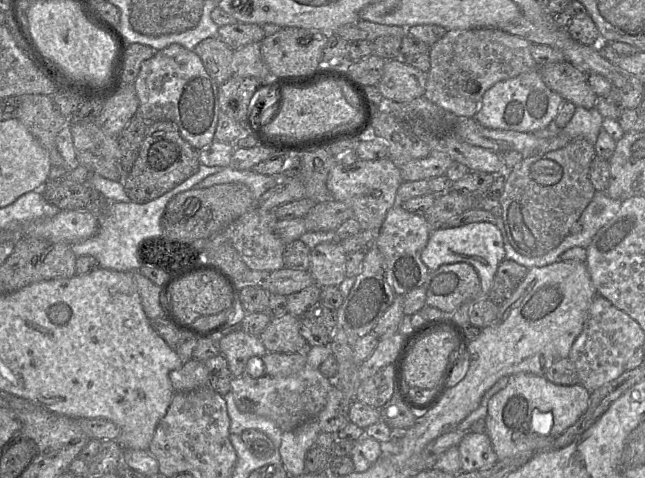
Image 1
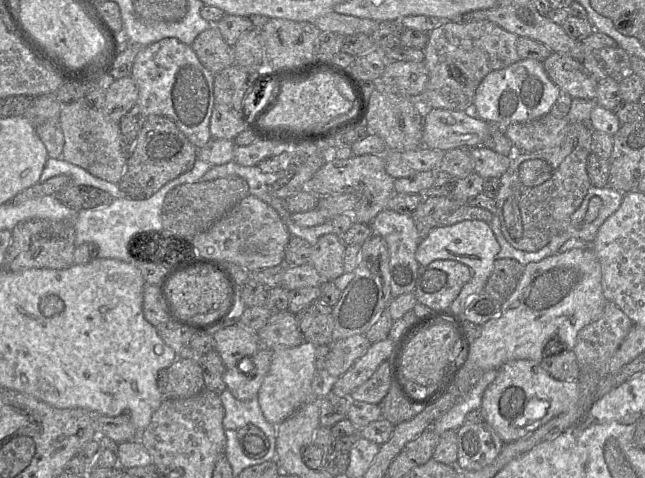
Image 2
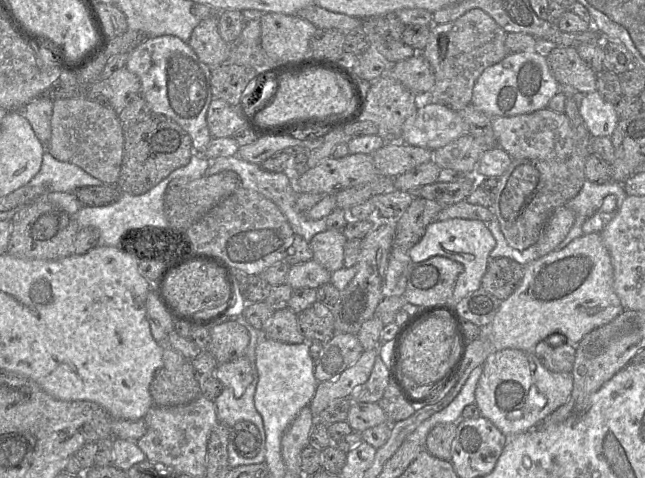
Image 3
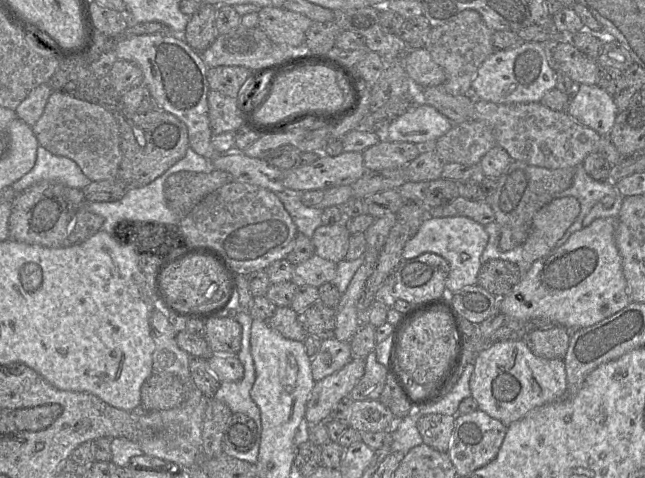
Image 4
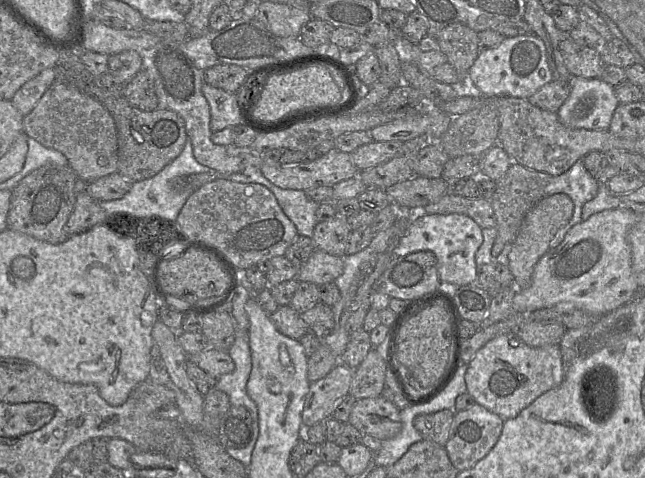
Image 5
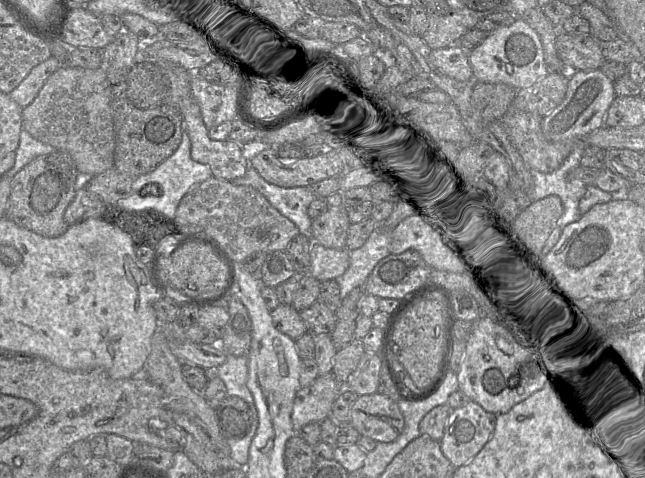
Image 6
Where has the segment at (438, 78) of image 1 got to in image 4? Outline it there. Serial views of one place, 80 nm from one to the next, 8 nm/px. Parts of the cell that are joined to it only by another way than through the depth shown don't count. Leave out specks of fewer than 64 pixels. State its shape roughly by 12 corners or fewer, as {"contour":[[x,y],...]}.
{"contour":[[474,10],[431,29],[425,47],[453,95],[471,94],[495,51]]}

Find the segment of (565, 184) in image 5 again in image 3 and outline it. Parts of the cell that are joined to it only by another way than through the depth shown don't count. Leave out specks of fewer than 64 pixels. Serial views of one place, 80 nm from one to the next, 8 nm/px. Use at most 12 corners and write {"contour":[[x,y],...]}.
{"contour":[[585,180],[566,204],[575,223],[557,250],[584,235],[583,223],[599,211],[607,195],[618,210],[628,196],[622,183]]}

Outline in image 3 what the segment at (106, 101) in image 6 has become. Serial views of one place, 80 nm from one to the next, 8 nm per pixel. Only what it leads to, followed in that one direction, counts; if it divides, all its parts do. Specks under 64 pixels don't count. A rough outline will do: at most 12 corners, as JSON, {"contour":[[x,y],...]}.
{"contour":[[53,101],[48,152],[117,184],[123,127],[111,106]]}

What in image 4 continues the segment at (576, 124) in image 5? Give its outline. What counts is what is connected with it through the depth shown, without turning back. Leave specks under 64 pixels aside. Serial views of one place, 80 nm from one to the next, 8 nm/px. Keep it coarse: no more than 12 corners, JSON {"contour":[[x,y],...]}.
{"contour":[[576,85],[566,112],[603,137],[619,113],[598,85]]}

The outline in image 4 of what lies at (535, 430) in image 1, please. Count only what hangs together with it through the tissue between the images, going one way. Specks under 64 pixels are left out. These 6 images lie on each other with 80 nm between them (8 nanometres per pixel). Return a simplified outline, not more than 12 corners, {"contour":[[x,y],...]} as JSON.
{"contour":[[522,339],[477,355],[478,408],[508,427],[565,398],[563,360]]}

